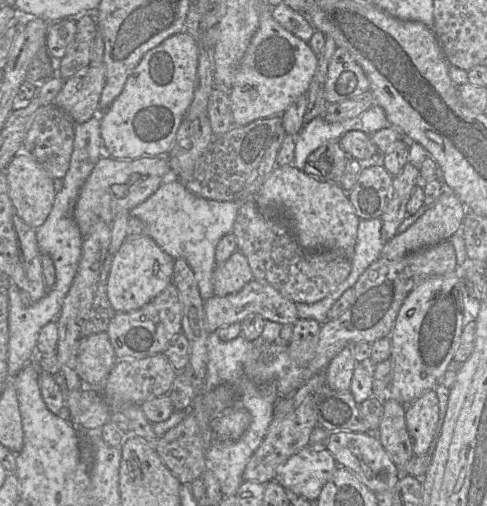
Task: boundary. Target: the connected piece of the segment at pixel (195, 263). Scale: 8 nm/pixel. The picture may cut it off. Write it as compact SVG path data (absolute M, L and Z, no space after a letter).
M165 180L147 200L130 210L130 217L137 217L144 224L144 234L151 237L168 255L184 259L194 273L200 296L203 301L215 295L212 283L215 264L215 250L220 239L232 232L240 203L237 201L216 201L205 199L188 191L179 180Z

